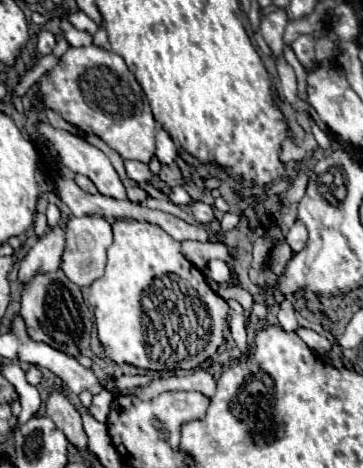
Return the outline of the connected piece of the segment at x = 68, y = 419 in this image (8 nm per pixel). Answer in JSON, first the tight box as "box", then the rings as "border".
{"box":[46,385,86,449],"border":[[[54,385],[50,389],[50,395],[46,399],[46,415],[54,421],[54,425],[66,435],[66,439],[78,447],[86,449],[86,433],[82,429],[82,419],[80,413],[72,407],[72,403],[66,399],[64,389],[60,385]]]}

